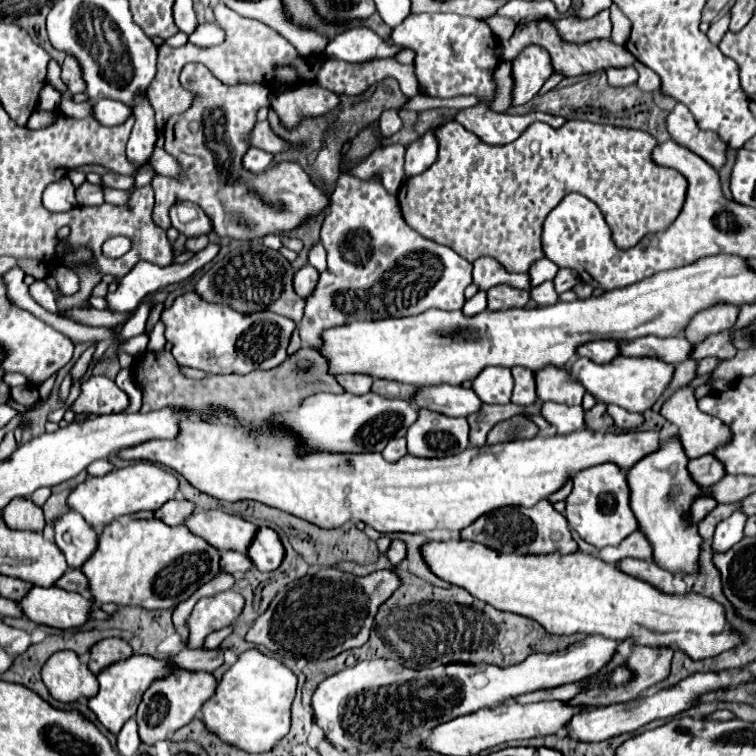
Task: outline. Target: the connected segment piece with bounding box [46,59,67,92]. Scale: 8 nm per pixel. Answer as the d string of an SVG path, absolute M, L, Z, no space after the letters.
M52 59L48 64L48 73L46 76L46 81L58 91L65 92L67 91L67 86L61 80L60 74L61 66L55 60Z

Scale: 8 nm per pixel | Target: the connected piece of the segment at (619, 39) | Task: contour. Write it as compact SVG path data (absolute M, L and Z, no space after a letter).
M612 3L610 13L612 13L612 41L618 45L626 45L630 35L630 19L616 7L616 3Z

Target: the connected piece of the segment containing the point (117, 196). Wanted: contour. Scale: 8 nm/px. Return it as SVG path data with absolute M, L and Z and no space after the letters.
M104 189L104 199L106 199L106 203L110 203L110 205L116 205L116 207L120 207L120 205L126 205L126 203L128 203L128 199L130 199L130 195L132 195L132 189L128 189L128 191Z

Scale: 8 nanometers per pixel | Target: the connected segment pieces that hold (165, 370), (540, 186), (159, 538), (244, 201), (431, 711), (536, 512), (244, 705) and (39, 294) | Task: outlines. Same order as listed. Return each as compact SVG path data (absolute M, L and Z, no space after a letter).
M302 347L298 349L294 355L286 357L284 363L280 363L274 369L256 369L250 371L248 375L206 375L204 379L188 379L184 377L178 369L176 369L176 359L172 357L170 351L160 351L160 353L142 353L138 357L138 363L134 367L134 381L140 387L142 395L144 395L144 405L140 411L152 411L152 409L162 409L166 405L176 405L176 407L192 407L192 409L200 409L204 405L224 405L226 409L230 409L234 415L238 415L242 421L248 423L256 423L262 419L268 419L272 413L278 411L290 411L294 407L298 407L300 399L306 395L314 395L320 391L326 393L342 393L344 389L340 387L340 383L336 381L336 377L328 371L328 359L324 359L324 355L320 355L320 351L316 351L314 347Z
M448 121L436 129L436 137L436 163L428 171L406 179L398 191L404 221L420 235L452 247L470 263L478 255L488 255L498 259L510 273L526 273L534 261L544 257L540 247L542 223L548 211L572 191L586 195L600 207L612 231L612 241L620 249L634 247L648 233L664 231L664 227L674 223L680 215L686 199L688 181L676 169L654 163L652 151L656 139L640 129L592 121L566 121L560 129L546 123L532 123L516 141L502 147L490 147L460 123Z
M122 517L104 527L96 553L82 565L90 593L98 605L140 605L142 609L172 609L220 573L220 551L192 535L188 527L168 527L164 521Z
M202 63L184 65L180 73L180 85L194 95L192 105L188 107L188 111L180 115L172 115L172 119L168 119L164 127L164 139L166 139L164 149L180 163L180 175L166 177L156 173L150 183L156 193L152 221L160 229L164 231L170 229L168 211L176 201L190 201L200 205L204 213L212 219L214 231L218 235L226 235L232 239L254 239L254 237L262 239L268 233L292 231L294 227L302 225L302 221L328 207L330 199L310 183L310 177L304 173L304 169L294 162L281 162L280 165L274 165L268 171L264 171L262 175L252 175L250 171L244 171L242 155L248 149L248 131L256 123L256 111L260 107L270 107L270 89L266 85L236 83L228 87L226 83L220 83L220 79L216 79Z
M590 635L578 643L572 643L570 647L556 651L556 653L532 653L528 659L516 665L508 667L498 667L498 665L488 665L488 663L450 663L444 667L436 669L406 669L398 661L392 659L372 659L372 661L362 661L356 667L344 669L326 681L322 681L312 697L312 709L316 715L318 725L324 729L326 739L336 745L348 749L358 749L358 751L368 751L368 749L390 749L390 747L408 747L416 745L428 731L434 731L440 723L446 723L448 719L456 719L460 715L468 715L472 711L484 709L484 707L494 707L504 701L510 701L514 697L520 697L530 691L538 689L548 689L560 685L574 683L598 673L610 661L610 657L616 651L616 645L612 639L604 639L600 635Z
M542 499L534 507L500 507L500 511L490 511L482 515L460 533L460 539L482 543L500 553L520 553L520 555L544 555L544 553L574 553L578 543L566 525L566 517L554 509L548 499Z
M258 649L244 651L224 673L212 699L202 705L202 721L222 741L250 753L270 751L290 729L290 705L296 693L296 675L282 661Z
M34 281L32 285L30 285L30 295L34 297L34 301L36 303L40 303L44 309L48 309L48 311L58 311L58 307L56 307L56 295L54 295L54 291L48 287L48 283L44 283L44 281Z

